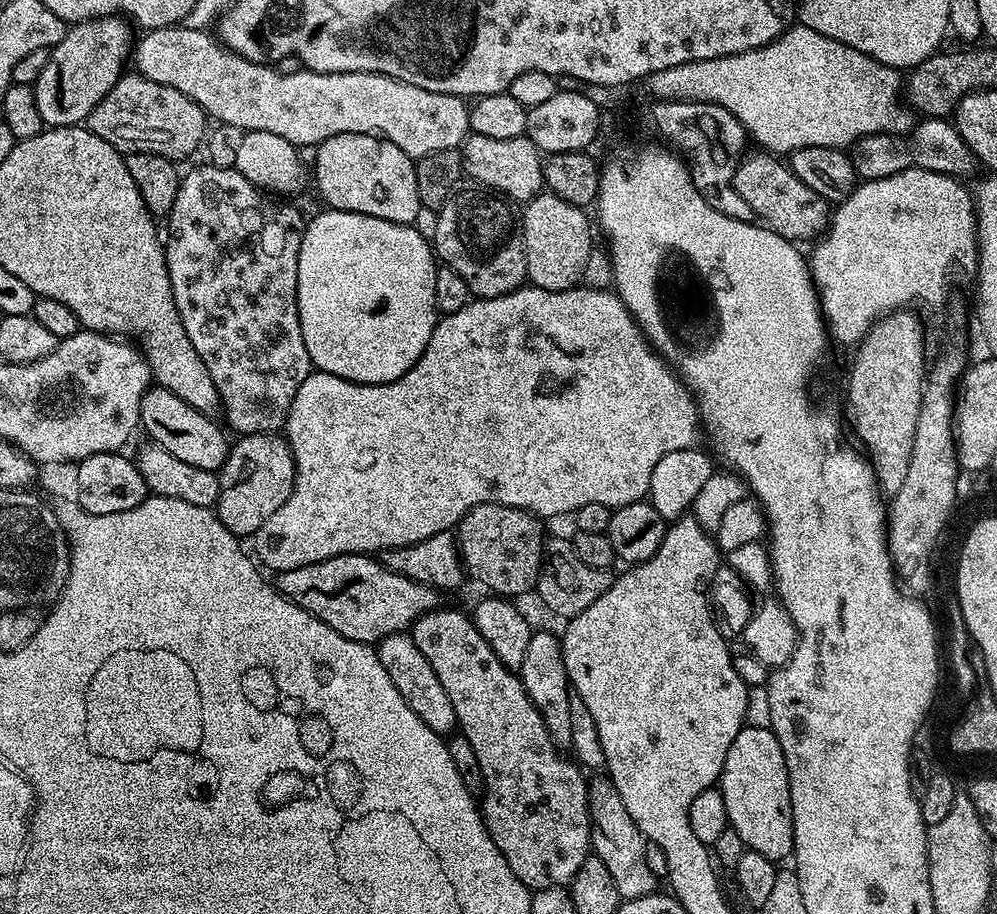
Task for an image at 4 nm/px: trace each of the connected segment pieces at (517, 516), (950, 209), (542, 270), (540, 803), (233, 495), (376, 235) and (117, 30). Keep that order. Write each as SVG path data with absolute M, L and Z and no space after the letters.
M497 503L471 508L458 525L460 559L464 561L467 575L497 596L517 598L531 593L544 564L546 535L540 524L543 523L525 508Z
M908 168L902 169L900 173L891 174L891 176L886 178L865 180L857 183L856 187L835 205L826 231L811 245L811 247L813 246L812 256L810 252L812 283L816 286L816 294L820 298L820 309L824 313L825 321L827 321L826 327L833 341L841 340L844 344L855 346L859 344L860 339L872 329L872 325L881 316L887 316L890 312L907 309L912 304L929 304L932 308L936 308L940 304L941 307L950 295L948 283L952 280L952 271L955 268L965 268L968 274L975 273L978 263L976 205L972 203L972 194L969 185L966 186L964 184L966 183L961 182L955 175L934 173L930 170L920 168Z
M547 190L527 201L523 208L520 229L524 235L524 253L531 287L555 292L577 287L584 279L586 258L590 258L594 247L589 213L570 202L562 202L562 198Z
M437 606L416 619L410 634L414 638L414 646L422 650L426 662L430 662L434 674L438 674L442 690L450 694L459 731L474 748L485 780L482 793L484 824L502 858L506 858L510 870L514 870L514 874L529 890L571 885L574 874L578 874L592 847L588 780L580 765L572 758L560 760L556 753L558 745L549 734L542 714L534 702L530 702L519 675L507 668L494 650L490 650L490 644L486 638L482 638L482 634L478 634L467 611Z
M253 432L231 445L218 473L220 493L214 509L216 517L236 536L255 537L258 529L290 498L296 481L296 467L287 439L275 432Z
M323 210L316 217L309 219L304 226L304 237L298 254L298 282L296 283L296 301L298 302L298 318L302 326L302 338L306 342L306 350L312 359L313 369L334 374L343 380L355 384L389 384L402 374L406 374L420 361L430 338L434 334L434 326L438 319L438 309L434 298L434 278L438 267L437 257L429 240L410 224L386 222L386 218L374 218L370 214L357 212L338 212Z
M100 16L96 20L82 20L73 23L65 31L62 42L58 42L49 51L46 70L38 74L34 85L36 94L36 105L40 115L41 125L50 128L71 128L80 126L88 119L88 115L110 94L110 90L120 81L121 76L125 75L126 68L124 63L129 63L130 57L134 52L134 28L125 17L119 16Z

